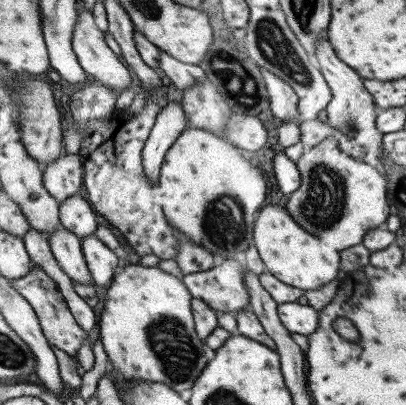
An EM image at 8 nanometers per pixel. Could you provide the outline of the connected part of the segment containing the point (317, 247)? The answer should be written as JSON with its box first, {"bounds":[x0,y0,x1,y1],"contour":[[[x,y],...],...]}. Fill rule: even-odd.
{"bounds":[253,204,340,290],"contour":[[[278,204],[267,205],[256,215],[253,242],[265,264],[265,270],[270,274],[288,286],[302,290],[316,290],[332,279],[340,280],[337,276],[338,268],[322,268],[324,264],[320,264],[324,260],[324,243],[310,232],[306,232],[302,226],[298,226],[298,222],[292,218],[286,207]]]}

